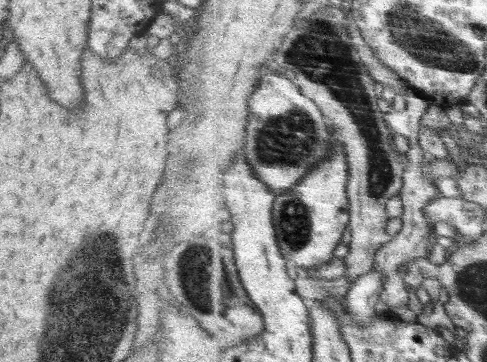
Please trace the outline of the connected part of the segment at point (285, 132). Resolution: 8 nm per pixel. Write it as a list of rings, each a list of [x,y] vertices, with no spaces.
[[[277,70],[265,75],[253,94],[250,109],[245,158],[258,178],[277,195],[293,191],[317,164],[329,159],[335,143],[332,125],[317,102],[305,94],[295,80]]]

